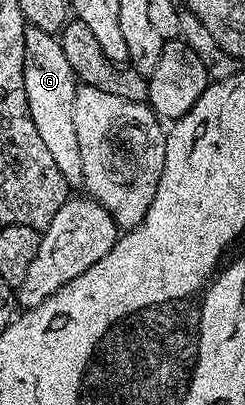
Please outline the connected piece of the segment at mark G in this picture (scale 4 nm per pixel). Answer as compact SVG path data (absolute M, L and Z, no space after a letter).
M26 28L24 34L24 66L20 77L22 93L26 96L36 134L40 134L44 146L52 153L60 174L64 174L67 185L82 184L80 146L76 142L76 125L72 122L72 102L79 85L72 66L68 64L57 35L39 28Z

